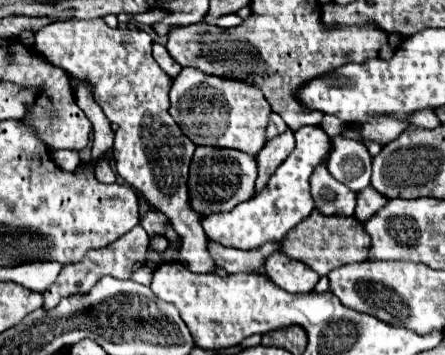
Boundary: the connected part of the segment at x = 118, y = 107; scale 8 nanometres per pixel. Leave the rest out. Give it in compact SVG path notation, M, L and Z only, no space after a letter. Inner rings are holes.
M88 19L88 21L66 21L66 23L50 23L42 27L36 33L34 49L38 53L46 53L46 59L54 63L56 67L62 67L76 79L84 81L92 89L94 101L104 109L106 117L110 123L118 123L112 155L116 163L118 175L138 189L146 201L164 213L174 231L182 237L182 249L180 249L180 261L186 263L186 267L194 273L212 273L214 271L214 261L210 259L206 251L206 233L200 225L200 215L192 209L190 205L190 195L188 195L188 165L194 155L196 145L180 131L172 115L168 113L170 101L168 101L168 91L172 87L172 79L158 67L156 59L152 57L152 37L144 31L132 31L126 27L108 27L104 19Z

